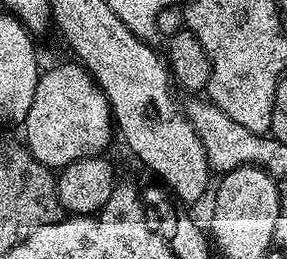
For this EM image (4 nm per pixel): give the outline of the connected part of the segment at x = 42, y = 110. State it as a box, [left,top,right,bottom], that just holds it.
[21,62,113,168]

